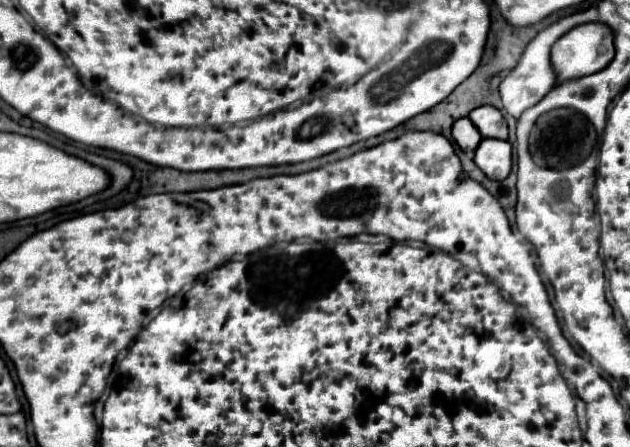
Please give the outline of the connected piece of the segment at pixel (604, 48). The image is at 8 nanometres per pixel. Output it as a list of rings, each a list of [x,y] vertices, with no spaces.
[[[588,22],[572,28],[552,48],[552,66],[558,82],[582,78],[606,68],[614,58],[614,30],[602,22]]]

